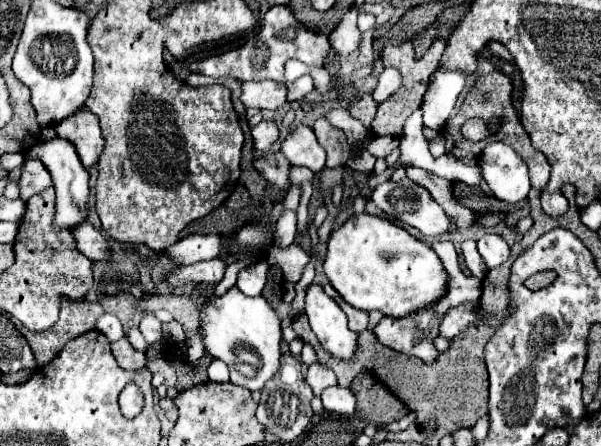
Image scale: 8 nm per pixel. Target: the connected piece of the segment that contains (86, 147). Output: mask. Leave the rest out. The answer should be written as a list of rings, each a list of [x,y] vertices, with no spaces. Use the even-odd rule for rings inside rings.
[[[82,109],[80,115],[76,115],[76,119],[70,119],[68,123],[60,123],[60,127],[56,127],[56,133],[58,137],[74,145],[86,169],[98,163],[98,157],[104,151],[104,137],[98,119],[92,113]]]

